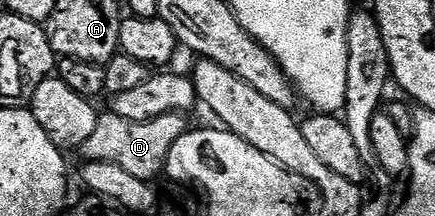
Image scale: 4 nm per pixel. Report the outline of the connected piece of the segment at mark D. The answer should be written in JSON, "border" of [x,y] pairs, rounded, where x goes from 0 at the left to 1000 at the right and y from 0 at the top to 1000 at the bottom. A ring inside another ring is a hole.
{"border":[[[257,514],[230,528],[218,569],[218,606],[200,639],[182,694],[198,750],[264,755],[264,773],[283,773],[283,792],[301,792],[310,829],[349,843],[352,819],[375,801],[379,745],[389,731],[393,681],[430,606],[423,537],[416,523],[377,523],[345,560],[303,560],[264,532]]]}

